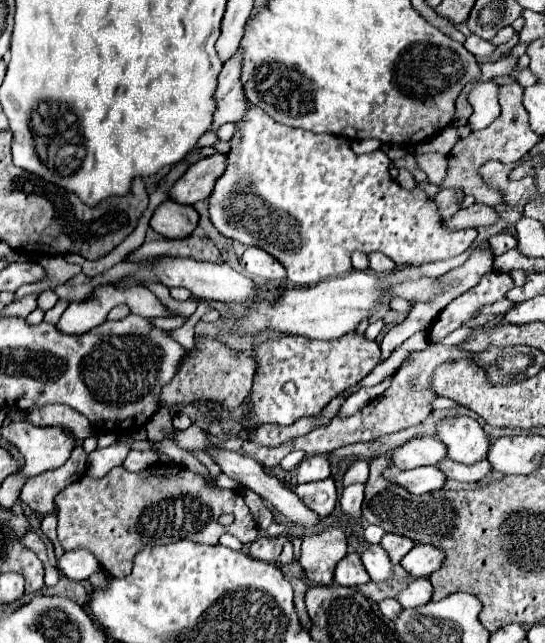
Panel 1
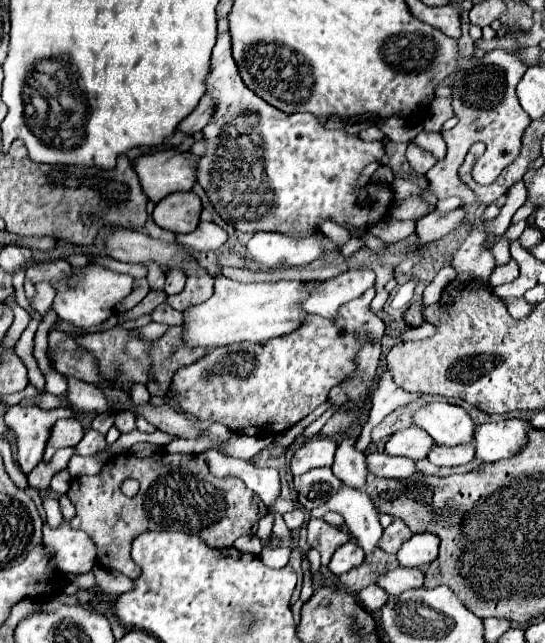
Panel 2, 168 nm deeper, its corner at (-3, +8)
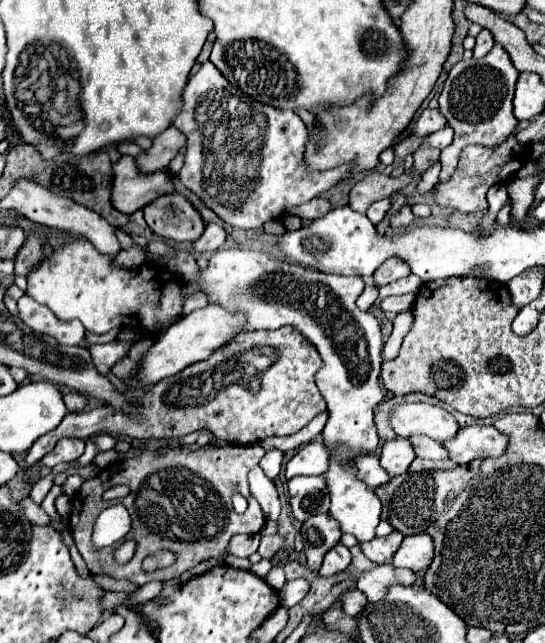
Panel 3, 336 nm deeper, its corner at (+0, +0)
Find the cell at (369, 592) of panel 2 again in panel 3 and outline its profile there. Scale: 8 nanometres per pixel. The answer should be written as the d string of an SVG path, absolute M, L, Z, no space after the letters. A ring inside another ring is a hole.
M348 590L342 598L342 610L354 618L366 608L366 604L368 604L366 596L362 596L362 592L358 592L358 590Z

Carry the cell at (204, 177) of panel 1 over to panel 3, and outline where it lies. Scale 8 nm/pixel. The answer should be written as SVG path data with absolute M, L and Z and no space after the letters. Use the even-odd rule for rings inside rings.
M122 156L114 164L112 204L124 214L132 214L148 206L154 198L172 192L174 192L172 176L166 170L144 174L138 170L134 156Z

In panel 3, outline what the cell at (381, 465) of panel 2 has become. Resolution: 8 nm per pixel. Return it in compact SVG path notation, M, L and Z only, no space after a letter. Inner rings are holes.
M362 454L356 460L356 468L358 468L358 478L372 490L392 480L392 476L380 468L380 460L376 454Z

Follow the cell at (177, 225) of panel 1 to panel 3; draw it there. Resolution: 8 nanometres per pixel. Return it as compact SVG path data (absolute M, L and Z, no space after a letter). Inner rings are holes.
M182 194L156 198L144 208L144 218L152 232L174 242L194 242L204 232L198 210Z

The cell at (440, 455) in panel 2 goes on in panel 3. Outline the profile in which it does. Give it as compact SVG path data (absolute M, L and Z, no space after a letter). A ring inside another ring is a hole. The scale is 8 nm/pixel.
M412 436L410 440L416 448L418 458L428 458L428 460L446 460L446 458L450 458L446 448L442 448L440 442L430 440L428 436Z

